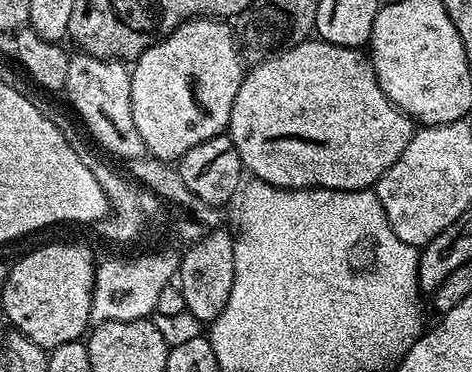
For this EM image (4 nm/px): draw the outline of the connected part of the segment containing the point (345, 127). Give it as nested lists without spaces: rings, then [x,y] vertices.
[[[306,40],[293,46],[289,50],[282,50],[274,54],[272,58],[256,63],[246,73],[245,79],[241,81],[239,92],[235,96],[235,104],[231,108],[227,133],[232,138],[235,148],[241,157],[241,165],[246,171],[253,173],[252,177],[258,182],[266,182],[272,186],[278,186],[284,190],[311,190],[320,188],[323,190],[368,190],[376,187],[377,181],[399,160],[399,156],[407,144],[411,144],[415,133],[415,123],[408,114],[402,110],[385,94],[377,73],[373,67],[370,55],[352,46],[336,46],[330,42],[320,40]]]

